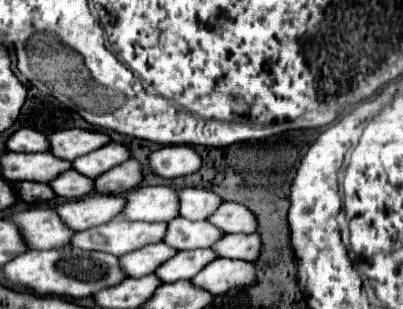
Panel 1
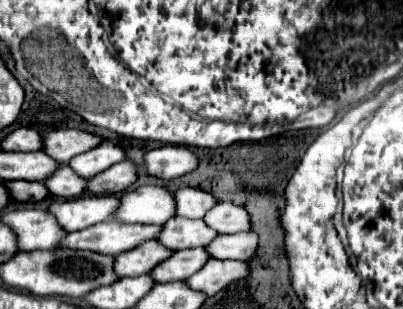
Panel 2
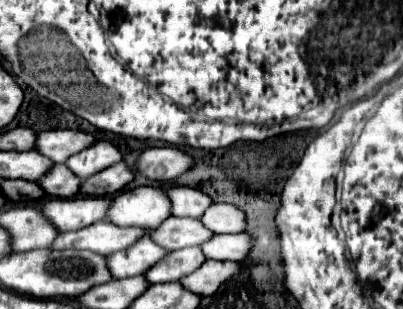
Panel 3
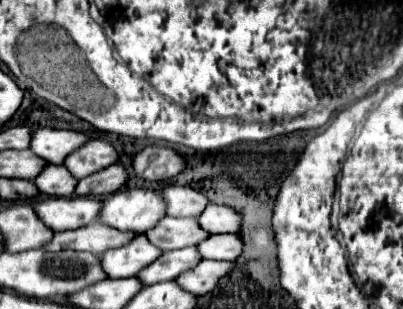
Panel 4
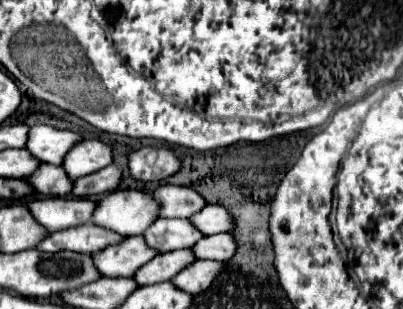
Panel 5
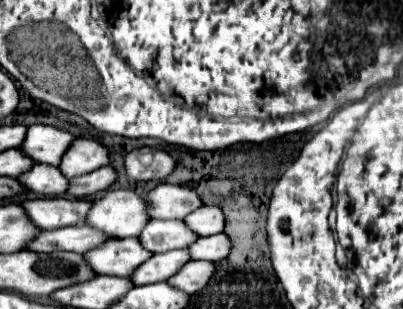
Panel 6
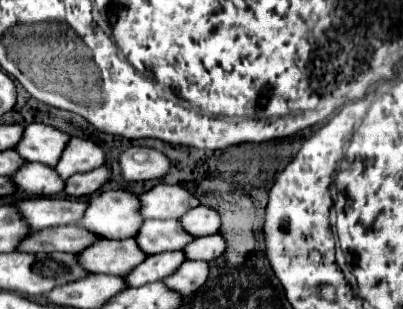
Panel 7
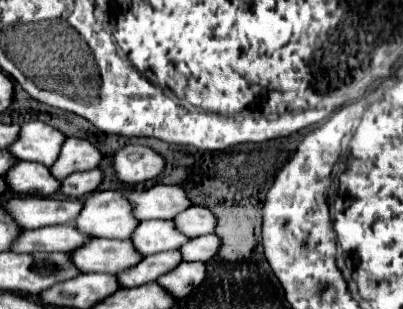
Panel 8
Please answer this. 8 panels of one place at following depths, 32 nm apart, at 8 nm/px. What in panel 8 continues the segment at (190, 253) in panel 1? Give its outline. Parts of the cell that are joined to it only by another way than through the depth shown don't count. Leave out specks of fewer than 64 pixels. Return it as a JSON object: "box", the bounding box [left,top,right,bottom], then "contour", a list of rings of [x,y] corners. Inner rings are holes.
{"box":[116,250,182,288],"contour":[[[178,250],[158,252],[158,254],[142,258],[136,266],[116,274],[116,280],[122,288],[132,288],[132,286],[140,286],[146,282],[154,282],[164,272],[170,272],[178,262],[182,262]]]}

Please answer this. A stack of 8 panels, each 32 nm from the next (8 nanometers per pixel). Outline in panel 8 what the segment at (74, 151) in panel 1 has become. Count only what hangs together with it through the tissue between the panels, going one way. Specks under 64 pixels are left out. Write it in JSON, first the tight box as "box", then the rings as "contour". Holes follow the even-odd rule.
{"box":[4,122,64,166],"contour":[[[26,122],[20,126],[18,138],[4,148],[18,160],[30,160],[44,166],[52,166],[60,152],[64,136],[44,122]]]}

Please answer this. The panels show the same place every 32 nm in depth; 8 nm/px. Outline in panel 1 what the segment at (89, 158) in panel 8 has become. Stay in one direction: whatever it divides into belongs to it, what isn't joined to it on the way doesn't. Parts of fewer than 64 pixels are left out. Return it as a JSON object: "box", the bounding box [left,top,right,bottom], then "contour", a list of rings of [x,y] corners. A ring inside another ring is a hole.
{"box":[72,142,130,178],"contour":[[[108,142],[102,148],[98,148],[94,152],[88,152],[84,156],[78,156],[76,160],[72,160],[72,168],[76,172],[80,172],[82,176],[96,178],[96,176],[100,176],[100,172],[106,172],[108,168],[112,168],[116,164],[122,164],[128,158],[130,158],[130,152],[128,152],[126,146]]]}

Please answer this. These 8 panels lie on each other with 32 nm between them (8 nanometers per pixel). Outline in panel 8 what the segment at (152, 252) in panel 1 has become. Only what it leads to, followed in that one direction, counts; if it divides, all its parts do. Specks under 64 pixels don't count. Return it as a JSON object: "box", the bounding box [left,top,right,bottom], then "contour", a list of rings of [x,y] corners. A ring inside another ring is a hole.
{"box":[68,238,142,274],"contour":[[[90,238],[80,248],[68,252],[70,262],[80,272],[104,272],[116,274],[124,268],[132,268],[136,260],[142,260],[134,252],[130,240],[110,240],[110,238]]]}

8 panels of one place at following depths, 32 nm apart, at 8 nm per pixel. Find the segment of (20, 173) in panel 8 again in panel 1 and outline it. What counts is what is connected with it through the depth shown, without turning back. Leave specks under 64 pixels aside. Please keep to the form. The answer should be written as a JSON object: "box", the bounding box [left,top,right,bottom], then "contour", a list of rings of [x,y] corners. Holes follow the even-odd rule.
{"box":[50,168,92,200],"contour":[[[68,168],[68,170],[60,172],[54,180],[50,180],[50,188],[56,196],[74,200],[74,198],[86,196],[92,192],[92,178],[80,176],[76,170]]]}

